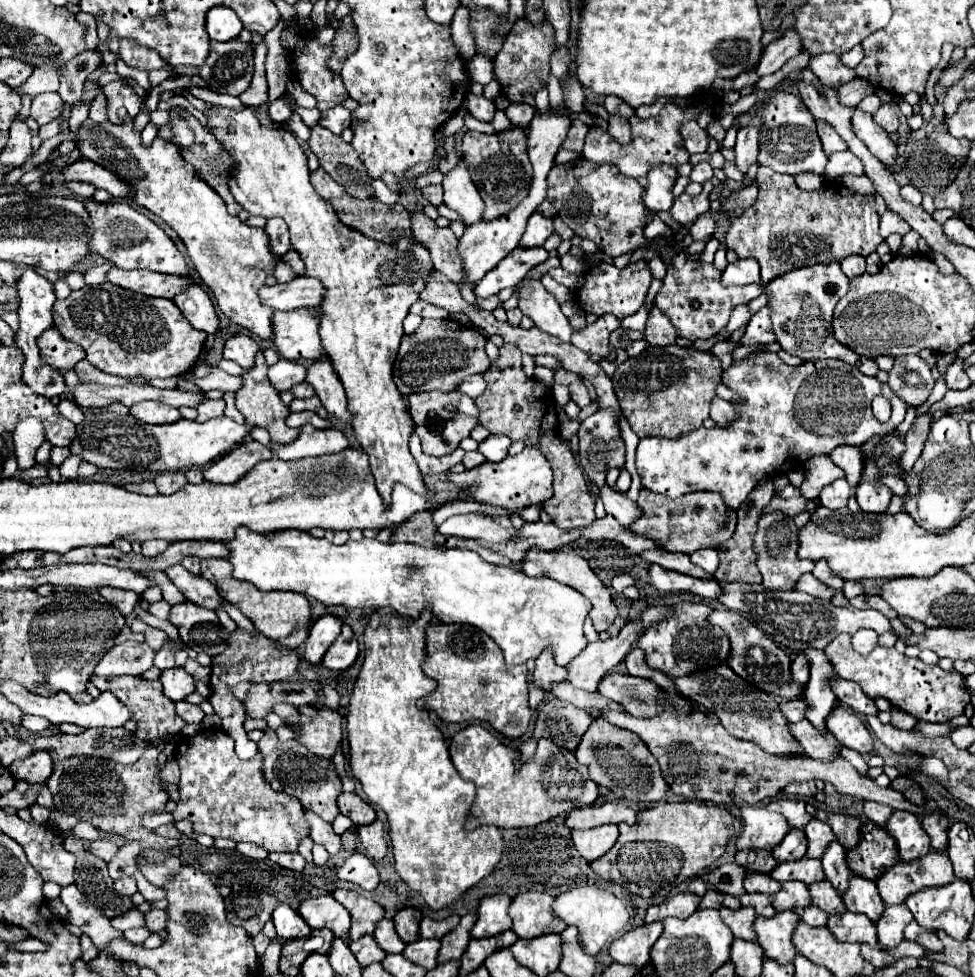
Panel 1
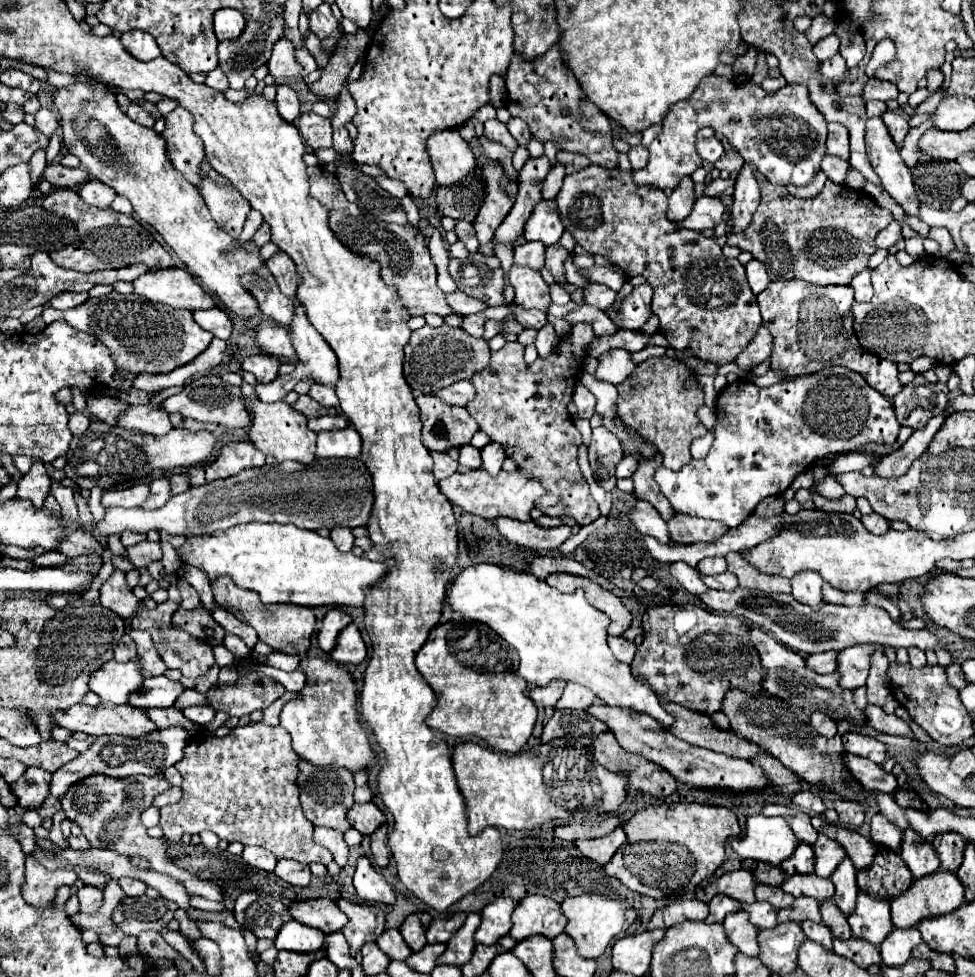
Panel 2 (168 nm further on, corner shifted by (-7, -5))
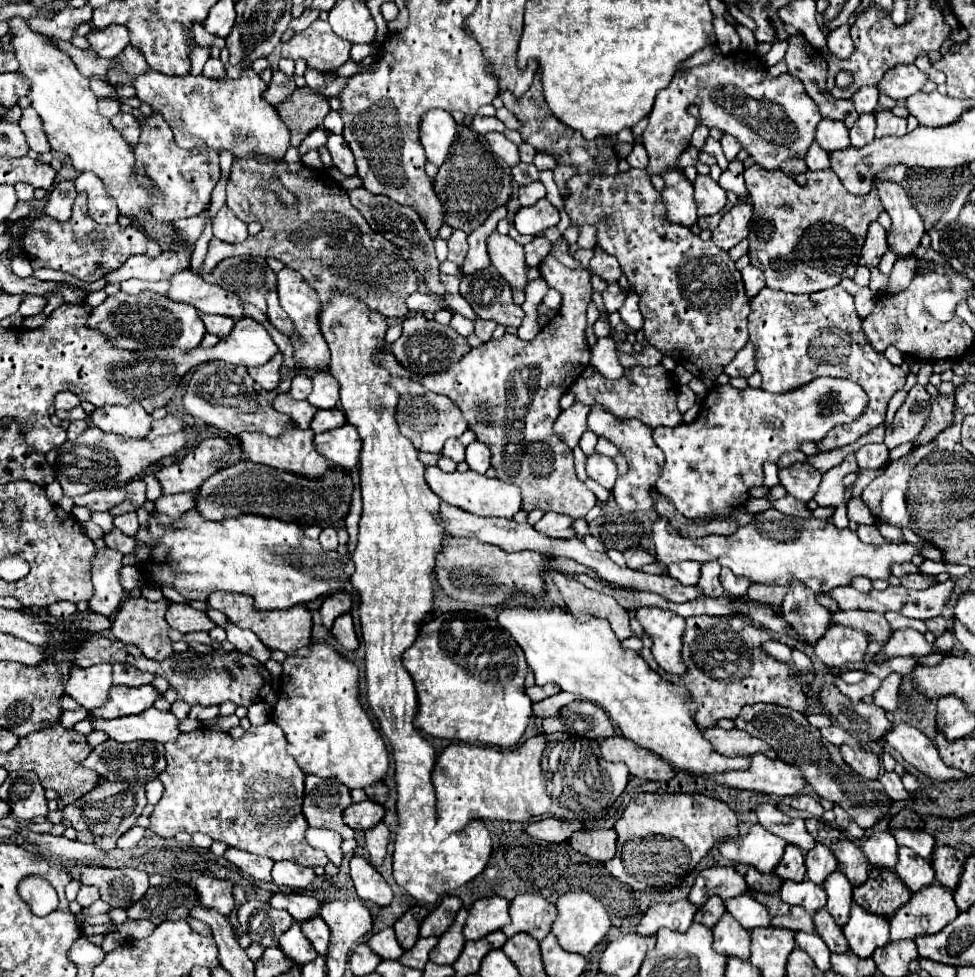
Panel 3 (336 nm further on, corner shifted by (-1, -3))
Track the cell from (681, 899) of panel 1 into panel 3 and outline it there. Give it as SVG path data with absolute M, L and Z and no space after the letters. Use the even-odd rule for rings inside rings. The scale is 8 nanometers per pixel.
M686 899L676 901L676 903L656 903L644 913L636 931L640 935L656 935L658 929L668 927L672 931L684 933L692 925L696 911L698 907Z

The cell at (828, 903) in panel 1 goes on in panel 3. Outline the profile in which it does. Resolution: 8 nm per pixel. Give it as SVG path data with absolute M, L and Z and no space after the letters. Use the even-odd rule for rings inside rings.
M826 909L816 911L814 925L816 925L816 933L826 941L826 945L832 953L846 953L848 951L848 941L844 937L842 929L834 923L834 919L830 917L830 913Z

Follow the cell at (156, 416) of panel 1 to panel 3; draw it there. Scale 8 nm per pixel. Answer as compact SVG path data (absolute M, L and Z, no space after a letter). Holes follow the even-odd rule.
M140 403L96 407L90 419L98 429L106 433L134 437L134 439L146 437L152 427L152 417L142 409Z

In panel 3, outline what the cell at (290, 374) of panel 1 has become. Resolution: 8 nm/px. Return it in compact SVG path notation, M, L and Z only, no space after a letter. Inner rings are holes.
M306 373L306 375L296 375L292 379L292 387L290 387L290 395L294 399L306 399L312 391L312 377Z

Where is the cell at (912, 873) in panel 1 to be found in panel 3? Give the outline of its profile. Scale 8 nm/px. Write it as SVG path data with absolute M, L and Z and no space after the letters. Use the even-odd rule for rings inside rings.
M932 883L922 891L914 893L912 899L898 909L898 915L890 919L892 941L916 939L920 935L934 935L958 917L958 907L952 893Z

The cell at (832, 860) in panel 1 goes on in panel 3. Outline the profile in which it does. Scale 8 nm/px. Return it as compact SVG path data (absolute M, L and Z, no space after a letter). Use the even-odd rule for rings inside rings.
M834 871L832 875L826 877L822 889L826 891L826 897L828 897L826 911L842 927L844 923L848 923L850 907L852 907L852 887L850 887L850 881L846 879L846 875L842 871Z

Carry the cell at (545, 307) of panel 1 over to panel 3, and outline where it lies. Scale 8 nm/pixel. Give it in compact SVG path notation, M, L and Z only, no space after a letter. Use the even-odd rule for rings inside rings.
M492 233L490 239L486 239L488 243L488 255L492 265L498 269L498 273L512 285L518 289L526 287L526 261L524 261L524 249L522 245L518 245L514 239L510 239L508 235L500 235L500 233Z

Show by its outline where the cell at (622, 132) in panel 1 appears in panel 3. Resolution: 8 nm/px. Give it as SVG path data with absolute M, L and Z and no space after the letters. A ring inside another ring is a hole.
M636 143L636 145L634 145L632 153L628 155L628 163L630 163L632 167L646 169L646 163L648 163L648 153L646 153L644 145L640 145L640 143Z

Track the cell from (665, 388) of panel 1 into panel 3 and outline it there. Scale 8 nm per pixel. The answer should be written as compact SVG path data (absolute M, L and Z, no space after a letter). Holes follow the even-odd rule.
M654 365L654 367L630 367L626 369L624 377L618 381L606 379L600 373L590 377L590 379L578 379L572 387L570 387L580 403L586 403L588 407L592 407L594 403L598 403L604 411L610 411L614 417L620 419L640 419L642 423L654 427L666 425L666 427L676 427L682 423L682 415L676 407L676 381L674 375L668 373L662 365Z

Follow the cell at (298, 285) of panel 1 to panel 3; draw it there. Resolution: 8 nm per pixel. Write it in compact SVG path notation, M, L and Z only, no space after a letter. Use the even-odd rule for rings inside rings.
M228 257L214 267L212 275L216 277L216 285L234 291L242 301L248 301L266 313L266 291L276 285L276 273L268 267L266 259Z

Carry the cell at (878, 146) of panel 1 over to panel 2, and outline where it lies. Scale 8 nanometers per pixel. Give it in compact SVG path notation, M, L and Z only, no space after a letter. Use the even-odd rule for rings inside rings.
M880 117L868 119L866 123L866 153L874 171L882 179L884 191L902 205L906 213L918 215L920 201L914 191L910 169L902 161L900 151Z

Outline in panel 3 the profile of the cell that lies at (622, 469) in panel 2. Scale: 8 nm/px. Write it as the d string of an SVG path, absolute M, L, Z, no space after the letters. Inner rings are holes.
M598 437L598 443L596 443L596 451L598 453L602 453L602 455L608 455L608 457L614 457L614 455L618 455L620 451L606 439L606 437Z

